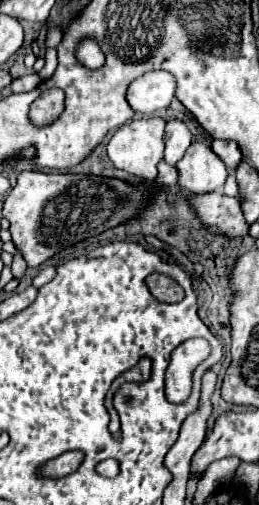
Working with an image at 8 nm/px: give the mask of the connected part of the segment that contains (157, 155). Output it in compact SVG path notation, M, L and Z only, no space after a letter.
M135 119L115 131L111 141L107 143L107 155L113 165L121 171L127 171L135 177L143 177L145 181L155 181L157 177L157 163L163 159L163 119Z

